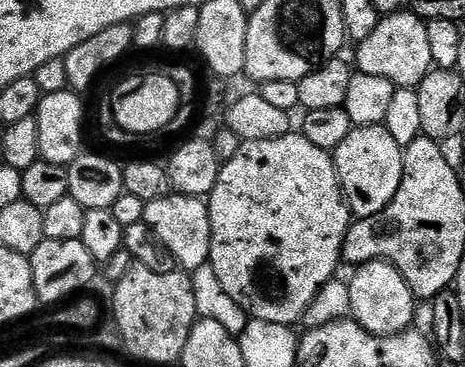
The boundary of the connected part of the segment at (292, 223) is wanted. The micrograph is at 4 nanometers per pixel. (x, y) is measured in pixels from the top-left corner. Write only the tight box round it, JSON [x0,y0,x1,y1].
[209,134,353,325]

